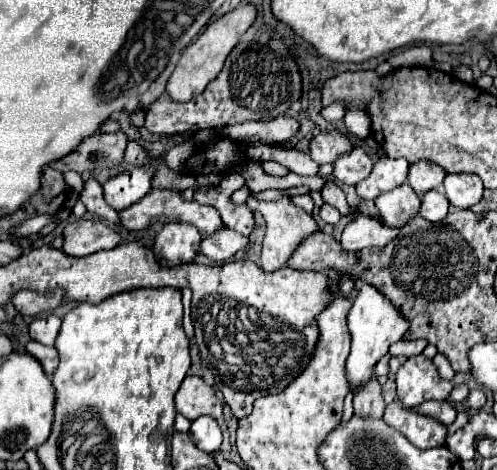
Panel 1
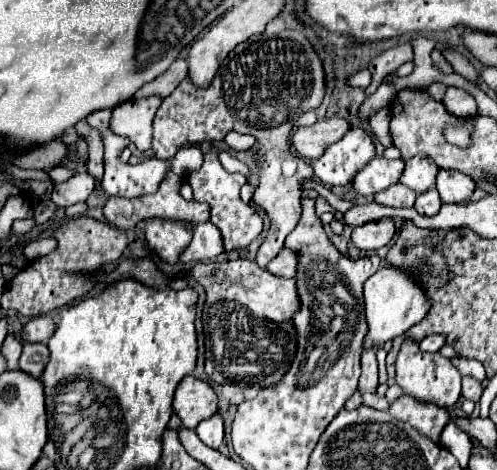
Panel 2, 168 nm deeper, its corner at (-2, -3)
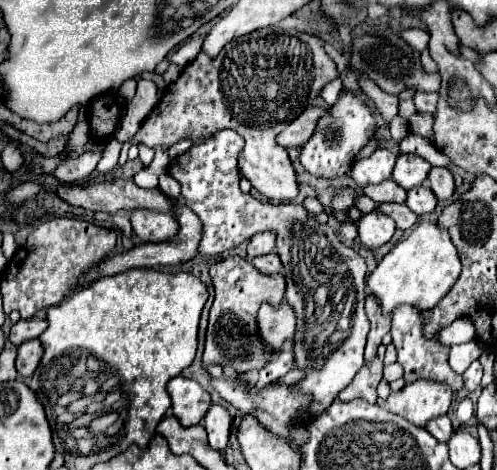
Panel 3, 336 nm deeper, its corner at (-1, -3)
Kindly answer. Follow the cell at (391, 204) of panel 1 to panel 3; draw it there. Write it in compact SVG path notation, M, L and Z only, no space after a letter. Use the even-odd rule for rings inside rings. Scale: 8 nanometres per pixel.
M384 180L380 184L368 184L364 188L364 194L368 198L372 198L374 202L404 202L406 200L406 190L398 184L394 184L394 180Z

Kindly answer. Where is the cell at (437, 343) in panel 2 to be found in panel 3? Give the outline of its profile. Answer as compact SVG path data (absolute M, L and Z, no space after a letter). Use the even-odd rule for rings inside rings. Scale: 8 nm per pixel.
M466 316L454 320L450 326L446 326L446 328L440 330L440 342L446 344L446 346L464 344L464 342L470 342L470 340L474 340L474 338L476 338L474 322L466 320Z

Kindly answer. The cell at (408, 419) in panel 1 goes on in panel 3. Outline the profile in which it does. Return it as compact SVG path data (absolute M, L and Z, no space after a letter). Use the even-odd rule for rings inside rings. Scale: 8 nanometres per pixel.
M416 380L414 384L406 384L400 392L392 392L386 400L386 408L406 420L410 420L416 426L424 426L430 418L442 416L448 412L452 402L452 392L446 388L446 384L434 384L432 380Z

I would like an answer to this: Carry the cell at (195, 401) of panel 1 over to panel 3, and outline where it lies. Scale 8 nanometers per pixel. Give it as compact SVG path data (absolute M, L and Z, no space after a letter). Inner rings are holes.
M176 376L168 382L168 394L172 398L172 412L182 426L198 424L212 404L210 394L196 380L184 376Z

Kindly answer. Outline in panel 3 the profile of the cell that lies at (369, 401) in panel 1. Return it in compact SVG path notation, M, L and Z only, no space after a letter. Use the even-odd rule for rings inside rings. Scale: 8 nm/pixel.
M366 294L366 314L370 318L372 328L370 328L370 334L368 334L368 344L366 344L364 358L366 358L366 362L370 362L376 354L376 350L378 350L380 342L382 342L382 336L390 330L390 316L382 316L382 310L378 308L378 302L370 294Z

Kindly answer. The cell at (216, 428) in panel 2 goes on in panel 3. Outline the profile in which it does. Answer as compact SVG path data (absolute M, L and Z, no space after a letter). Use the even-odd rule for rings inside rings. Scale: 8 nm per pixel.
M212 404L204 416L204 428L208 432L208 442L214 450L224 450L230 438L232 416L220 404Z

